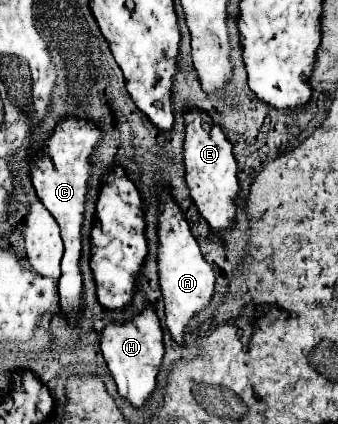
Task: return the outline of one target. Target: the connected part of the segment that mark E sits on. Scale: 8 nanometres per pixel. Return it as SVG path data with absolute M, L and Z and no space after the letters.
M198 109L186 113L186 141L184 141L184 165L186 165L186 183L190 195L208 221L214 235L232 231L236 221L236 199L240 193L238 183L238 165L232 153L232 143L224 137L218 125L212 123L210 115Z

